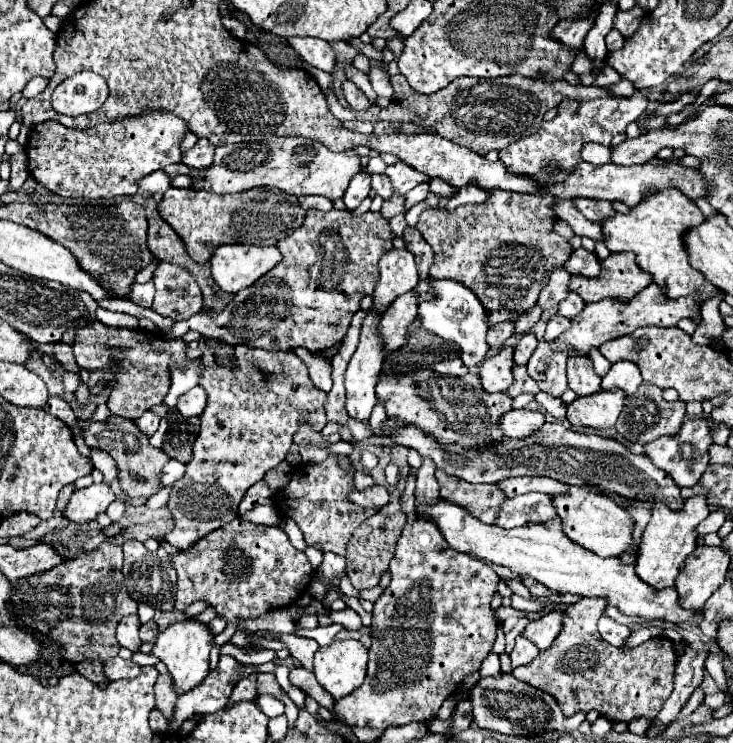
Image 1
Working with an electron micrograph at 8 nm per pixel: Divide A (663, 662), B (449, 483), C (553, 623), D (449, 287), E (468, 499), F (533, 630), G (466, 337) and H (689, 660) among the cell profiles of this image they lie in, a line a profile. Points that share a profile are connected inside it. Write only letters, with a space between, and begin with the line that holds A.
A
B E
C F
D G
H

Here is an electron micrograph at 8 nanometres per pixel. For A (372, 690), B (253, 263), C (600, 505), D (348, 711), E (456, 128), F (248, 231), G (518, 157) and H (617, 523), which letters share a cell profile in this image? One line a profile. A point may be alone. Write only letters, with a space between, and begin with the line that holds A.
A D
B
C H
E
F
G

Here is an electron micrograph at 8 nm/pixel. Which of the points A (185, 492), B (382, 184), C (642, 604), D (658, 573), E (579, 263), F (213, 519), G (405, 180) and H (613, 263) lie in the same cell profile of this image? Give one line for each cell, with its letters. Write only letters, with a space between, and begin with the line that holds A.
A F
B
C
D
E
G
H

